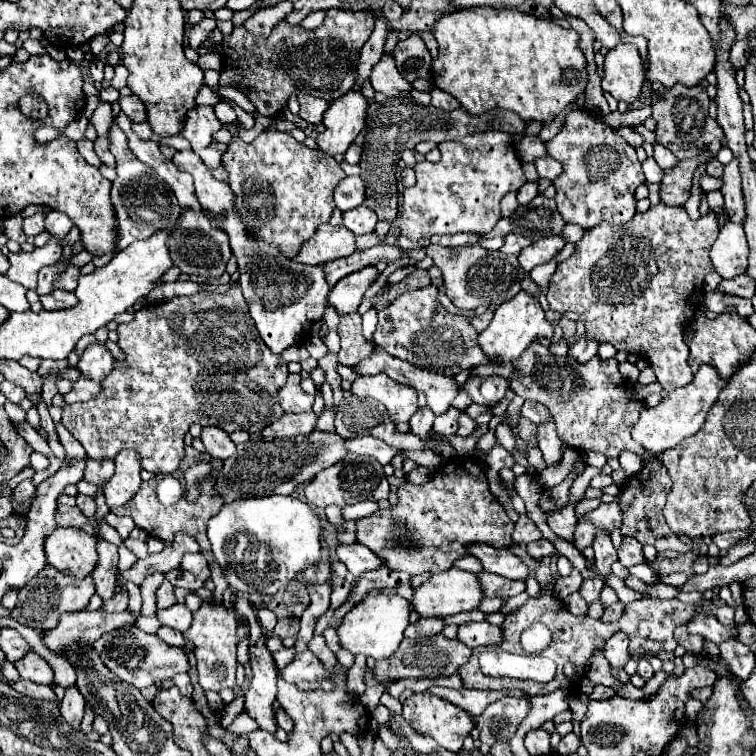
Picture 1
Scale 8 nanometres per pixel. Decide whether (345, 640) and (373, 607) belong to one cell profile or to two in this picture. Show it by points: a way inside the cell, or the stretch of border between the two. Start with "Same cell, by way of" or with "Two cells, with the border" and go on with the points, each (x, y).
Same cell, by way of (348, 638)

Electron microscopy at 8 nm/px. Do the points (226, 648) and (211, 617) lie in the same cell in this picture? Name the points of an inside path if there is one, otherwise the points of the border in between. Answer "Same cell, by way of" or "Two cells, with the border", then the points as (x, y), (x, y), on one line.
Same cell, by way of (213, 635)

